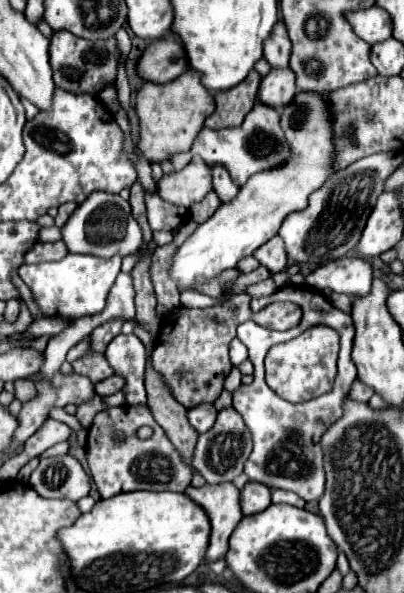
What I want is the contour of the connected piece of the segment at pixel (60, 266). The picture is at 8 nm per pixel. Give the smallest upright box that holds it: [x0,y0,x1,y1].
[18,253,122,317]

